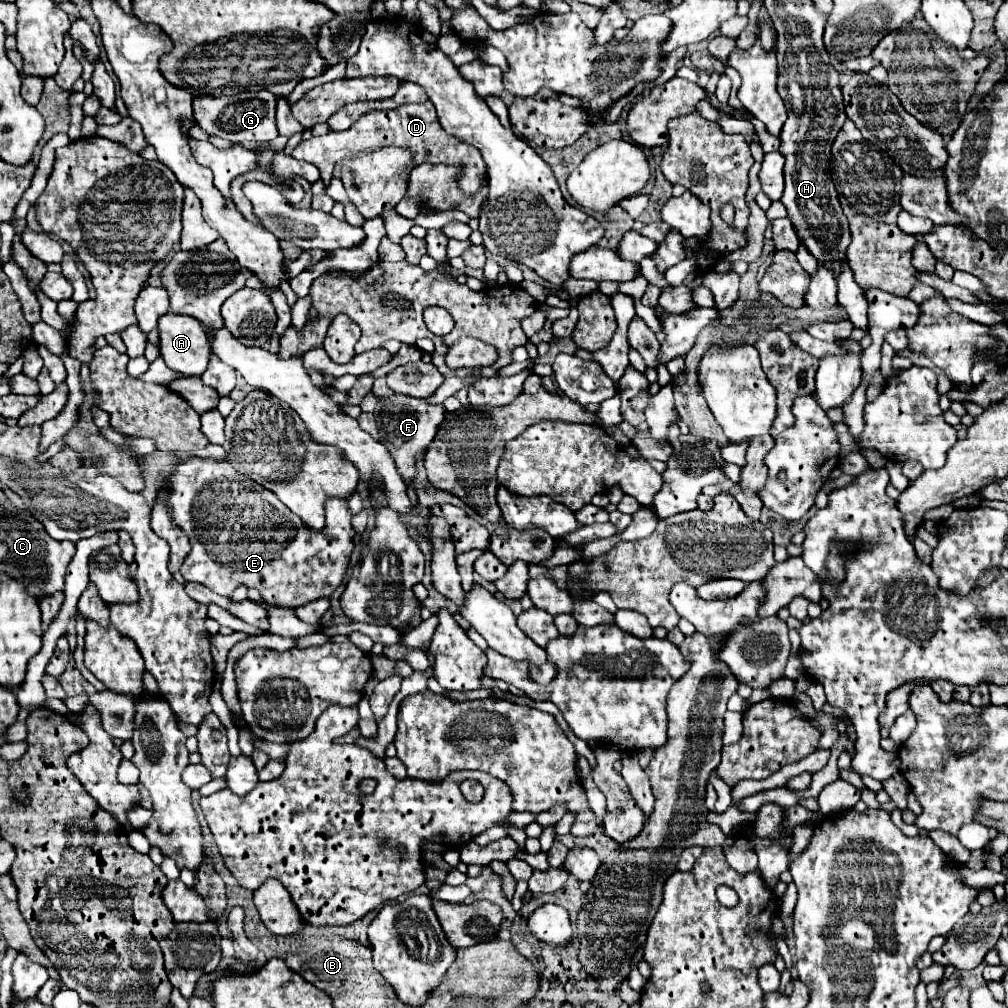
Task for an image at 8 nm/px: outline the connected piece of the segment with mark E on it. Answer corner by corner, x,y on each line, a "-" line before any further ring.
189,457
177,465
167,487
173,491
169,497
173,521
187,533
191,541
193,563
181,565
181,575
187,581
203,583
225,597
229,597
239,585
245,585
249,589
257,589
265,603
277,607
297,607
315,601
317,597
331,597
331,593
341,585
347,573
355,537
355,529
351,525
353,513
347,499
329,498
325,504
325,527
315,531
309,529
301,517
289,511
273,491
261,485
253,487
253,481
237,473
227,459
217,461

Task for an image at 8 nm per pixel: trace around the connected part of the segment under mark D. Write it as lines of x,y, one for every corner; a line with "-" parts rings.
431,101
425,103
405,103
389,111
369,111
359,121
353,123
353,127
337,133
327,133
321,137
311,137
311,139
301,139
295,149
291,151
291,157
303,159
303,161
313,161
317,169
321,171
321,179
325,185
329,185
333,167
339,159
343,157
353,157
361,153
371,153
381,147
401,147
409,149
413,157
413,165
423,165
423,163
445,163
445,165
461,165
461,177
457,177
457,185
461,185
463,193
477,193
481,189
487,169
481,153
457,137
449,135
441,123
437,121
437,113
433,109

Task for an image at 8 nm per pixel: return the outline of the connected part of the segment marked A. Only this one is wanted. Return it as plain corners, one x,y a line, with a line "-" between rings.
165,313
159,323
159,353
167,367
187,377
201,375
209,361
209,341
201,321
189,315

